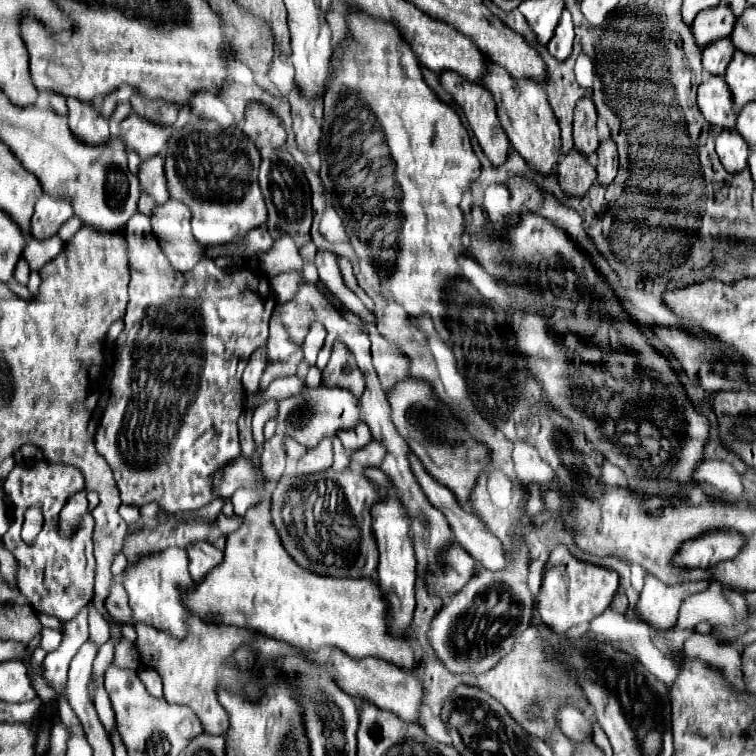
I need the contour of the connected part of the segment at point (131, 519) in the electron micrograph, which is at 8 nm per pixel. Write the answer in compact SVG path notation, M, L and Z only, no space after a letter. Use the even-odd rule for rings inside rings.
M122 504L119 508L119 514L127 525L132 525L140 518L139 508Z

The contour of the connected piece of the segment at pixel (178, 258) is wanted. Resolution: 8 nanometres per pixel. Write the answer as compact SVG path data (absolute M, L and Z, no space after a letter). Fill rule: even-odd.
M167 200L151 212L151 228L169 258L171 266L179 272L189 272L205 258L207 248L201 246L189 226L189 208L177 200Z

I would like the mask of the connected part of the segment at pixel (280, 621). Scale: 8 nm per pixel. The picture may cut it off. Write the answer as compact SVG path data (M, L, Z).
M263 480L265 498L263 502L249 510L243 518L243 526L227 536L227 548L225 548L225 560L213 568L207 578L195 586L191 593L181 595L181 603L187 604L187 608L203 616L205 620L233 624L239 628L253 628L263 636L287 642L291 646L297 646L301 650L315 652L319 648L339 648L351 658L383 658L395 666L401 666L405 670L417 670L419 660L413 648L413 628L407 628L407 640L399 640L399 636L391 636L387 632L387 600L383 600L383 592L379 590L379 584L375 584L371 578L333 578L333 576L319 576L305 568L299 568L291 556L283 550L279 544L279 536L275 534L275 528L269 520L269 494L267 494L267 482Z

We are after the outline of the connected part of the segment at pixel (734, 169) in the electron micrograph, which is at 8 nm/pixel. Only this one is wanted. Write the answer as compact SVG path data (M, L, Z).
M727 130L717 136L715 152L727 172L737 174L747 168L749 146L743 142L743 138L735 130Z

